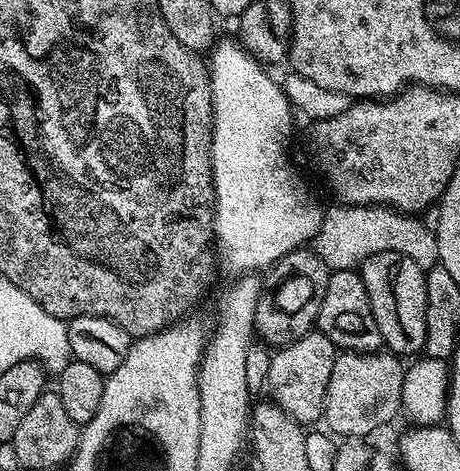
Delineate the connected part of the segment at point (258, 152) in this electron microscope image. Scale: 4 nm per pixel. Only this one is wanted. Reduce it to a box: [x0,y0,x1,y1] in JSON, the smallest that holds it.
[208,39,324,274]

